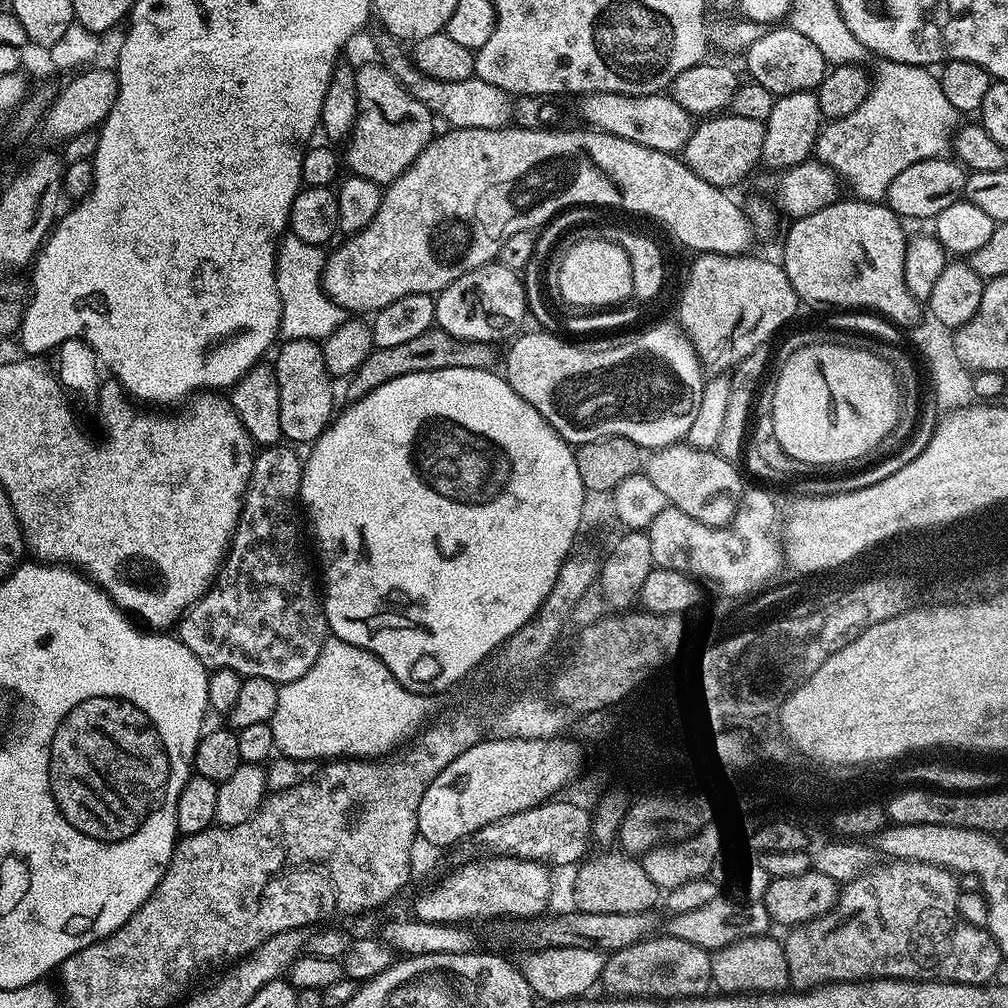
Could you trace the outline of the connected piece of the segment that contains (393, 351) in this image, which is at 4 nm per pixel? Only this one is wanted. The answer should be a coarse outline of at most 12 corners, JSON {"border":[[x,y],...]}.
{"border":[[439,326],[399,346],[373,347],[347,377],[345,401],[406,374],[487,368],[493,345]]}

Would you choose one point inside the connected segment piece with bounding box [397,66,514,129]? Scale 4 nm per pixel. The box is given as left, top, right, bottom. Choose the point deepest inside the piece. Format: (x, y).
(471, 104)

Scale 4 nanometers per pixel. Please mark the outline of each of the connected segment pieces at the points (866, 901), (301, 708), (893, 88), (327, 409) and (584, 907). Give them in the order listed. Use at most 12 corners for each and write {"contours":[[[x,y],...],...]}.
{"contours":[[[939,864],[845,883],[782,944],[791,987],[990,984]],[[328,639],[279,685],[281,756],[375,758],[413,731],[414,694]],[[881,65],[815,159],[855,199],[947,153],[958,124],[927,67]],[[284,340],[274,359],[281,437],[311,445],[332,423],[322,347]],[[626,854],[575,869],[575,911],[650,912],[662,892]]]}

